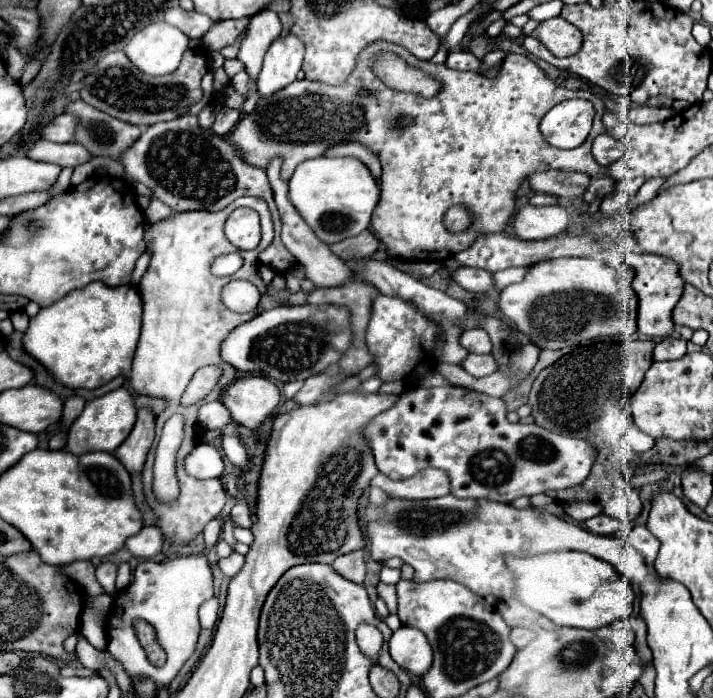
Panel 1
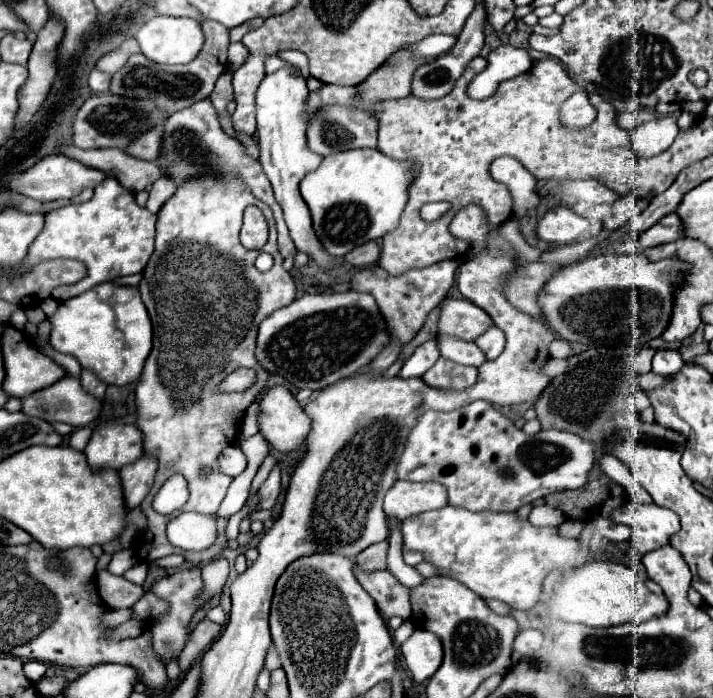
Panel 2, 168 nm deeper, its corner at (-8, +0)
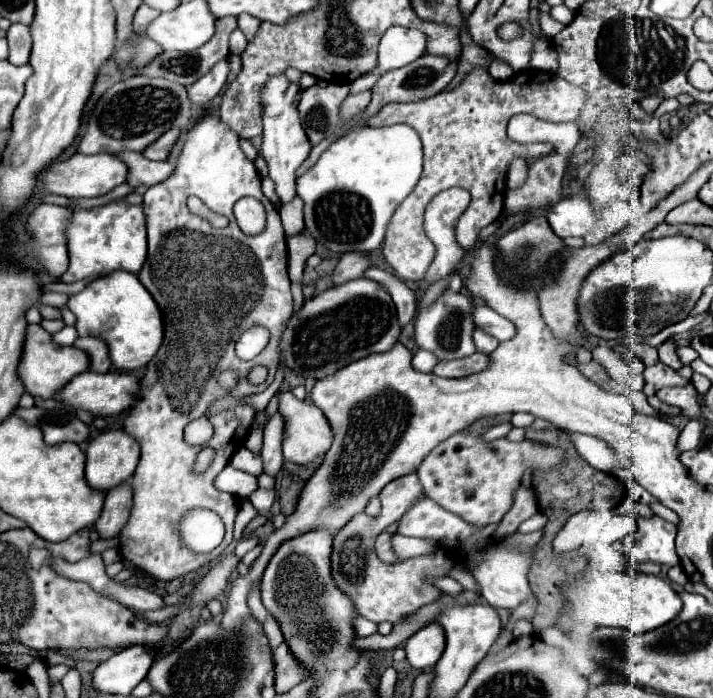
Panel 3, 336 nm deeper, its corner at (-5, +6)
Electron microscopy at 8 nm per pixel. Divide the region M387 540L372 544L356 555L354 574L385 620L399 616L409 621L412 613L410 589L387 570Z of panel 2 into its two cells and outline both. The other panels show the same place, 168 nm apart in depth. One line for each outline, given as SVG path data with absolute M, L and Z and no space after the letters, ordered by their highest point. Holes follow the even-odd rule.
M387 540L372 544L356 555L353 559L355 569L362 572L377 572L387 569L387 550L389 544Z
M354 569L356 578L368 595L374 598L376 607L385 620L399 616L409 621L412 613L410 589L403 586L387 569L377 572L362 572Z

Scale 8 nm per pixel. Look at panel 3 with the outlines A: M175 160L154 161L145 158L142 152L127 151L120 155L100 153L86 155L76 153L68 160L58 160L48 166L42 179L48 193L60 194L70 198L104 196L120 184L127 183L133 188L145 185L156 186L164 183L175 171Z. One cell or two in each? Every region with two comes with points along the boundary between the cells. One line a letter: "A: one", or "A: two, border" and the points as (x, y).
A: two, border (118, 155), (127, 167), (126, 182)

